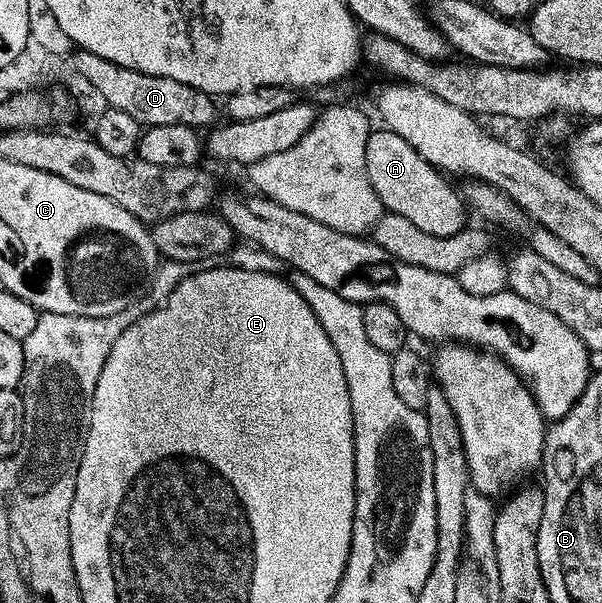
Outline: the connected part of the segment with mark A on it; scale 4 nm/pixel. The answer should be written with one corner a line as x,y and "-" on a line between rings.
384,128
374,129
367,140
365,167
369,183
375,188
382,207
388,213
407,216
407,220
411,220
411,224
415,224
415,228
423,228
423,232
431,232
431,236
451,236
455,232
466,229
467,203
464,197
458,191
456,194
452,184
449,183
452,181
436,166
423,160
423,156
419,156
419,152
415,152
415,148
411,148
411,144
407,144
407,140
403,140
403,136

